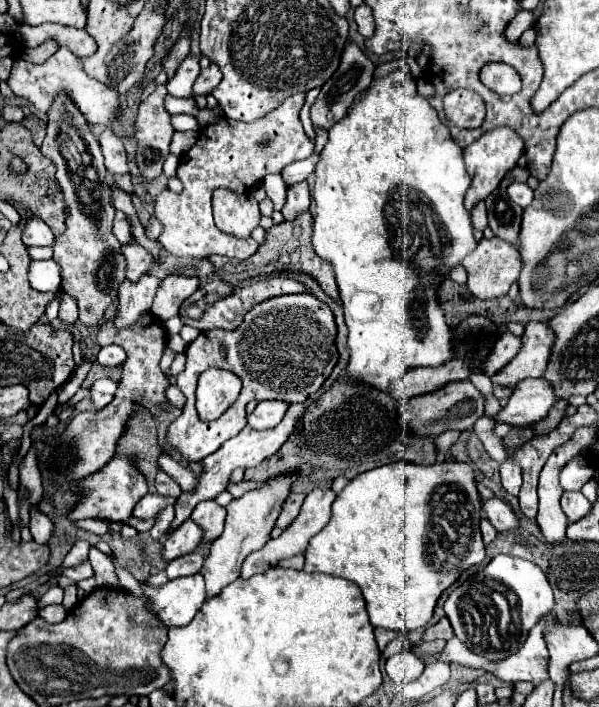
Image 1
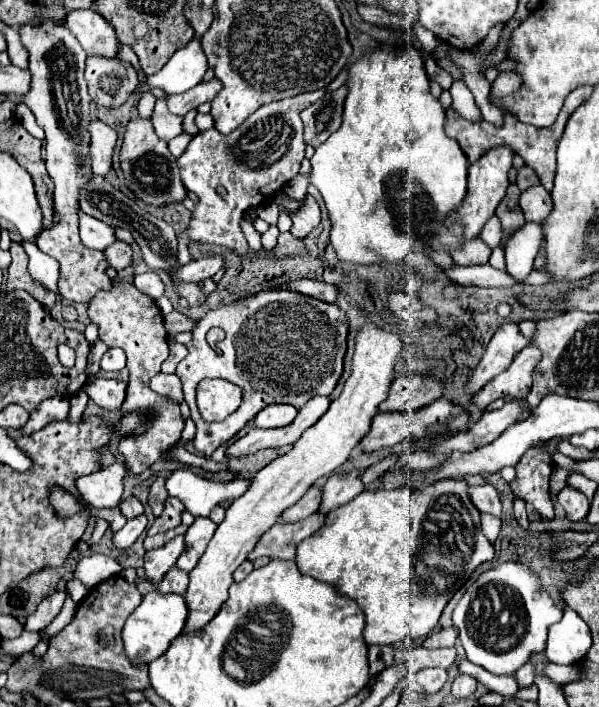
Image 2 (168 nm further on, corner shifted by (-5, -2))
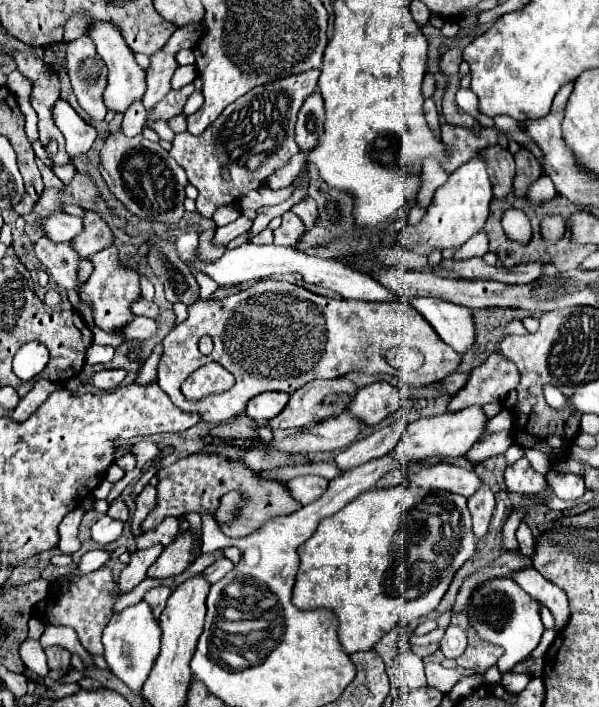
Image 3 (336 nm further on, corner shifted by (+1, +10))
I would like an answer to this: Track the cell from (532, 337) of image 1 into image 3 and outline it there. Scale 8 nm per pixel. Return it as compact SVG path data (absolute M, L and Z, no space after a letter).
M499 352L489 356L485 364L475 368L467 384L451 398L449 412L459 412L469 406L485 406L491 402L503 402L507 394L517 386L517 368L503 360Z

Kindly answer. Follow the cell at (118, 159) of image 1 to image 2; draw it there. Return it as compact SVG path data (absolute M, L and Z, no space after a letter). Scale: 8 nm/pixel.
M91 122L91 162L93 172L107 176L113 168L113 150L117 144L117 132L105 122Z

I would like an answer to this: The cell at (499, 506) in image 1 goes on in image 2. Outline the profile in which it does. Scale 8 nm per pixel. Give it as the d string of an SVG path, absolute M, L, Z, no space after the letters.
M491 484L471 486L469 496L471 496L471 502L477 506L479 512L491 514L491 516L501 516L501 512L503 512L501 498L499 498L499 492Z

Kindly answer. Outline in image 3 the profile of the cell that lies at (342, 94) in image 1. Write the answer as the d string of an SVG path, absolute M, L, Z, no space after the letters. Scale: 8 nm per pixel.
M315 92L301 106L295 126L295 142L305 154L309 154L317 146L317 140L323 134L323 120L325 120L325 110L321 104L321 94Z

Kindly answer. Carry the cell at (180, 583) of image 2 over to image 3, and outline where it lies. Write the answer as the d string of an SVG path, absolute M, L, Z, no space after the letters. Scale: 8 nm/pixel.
M157 586L157 588L149 590L149 592L143 596L143 600L151 606L153 616L157 616L157 618L159 618L159 614L163 612L165 602L167 602L167 598L169 598L169 596L171 596L171 588L167 588L167 586Z

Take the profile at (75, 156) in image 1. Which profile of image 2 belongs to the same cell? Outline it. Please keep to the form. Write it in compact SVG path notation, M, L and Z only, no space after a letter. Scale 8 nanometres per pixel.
M45 18L41 24L23 24L19 28L23 46L29 52L29 70L33 74L33 86L23 102L31 108L37 118L37 124L45 130L45 152L47 152L47 172L55 182L55 210L59 222L51 230L43 230L37 236L37 246L41 252L53 256L61 264L59 276L59 294L71 304L89 302L95 292L111 290L113 282L107 276L109 262L99 250L83 246L79 238L79 196L81 190L91 182L91 96L87 94L87 84L83 78L85 72L85 50L81 44L51 18Z

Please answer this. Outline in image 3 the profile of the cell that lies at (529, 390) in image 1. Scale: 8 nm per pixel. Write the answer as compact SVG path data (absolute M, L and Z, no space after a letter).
M471 406L465 410L459 410L455 414L445 412L441 416L429 416L429 418L419 418L409 424L407 432L399 440L399 444L393 448L391 456L397 460L397 468L407 472L411 464L419 464L431 458L459 458L465 456L467 450L477 442L481 432L485 430L487 418L483 416L479 406Z

